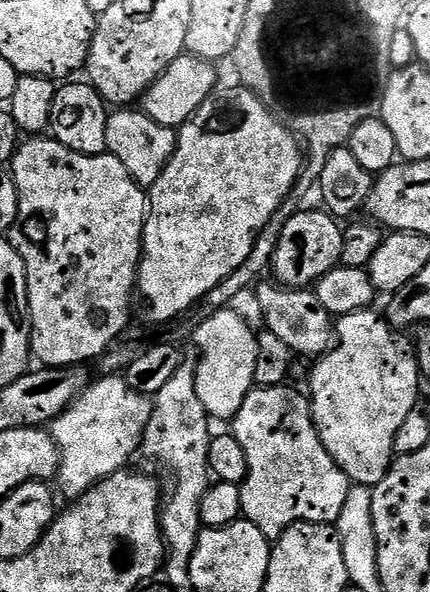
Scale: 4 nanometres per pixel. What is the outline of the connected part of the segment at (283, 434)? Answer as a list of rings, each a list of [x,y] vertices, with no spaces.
[[[288,384],[278,386],[259,386],[257,385],[246,396],[246,400],[242,400],[242,408],[238,408],[236,417],[231,419],[230,432],[238,440],[238,444],[242,444],[242,452],[246,452],[246,464],[248,465],[248,475],[246,480],[240,486],[240,495],[242,496],[242,514],[249,522],[253,522],[258,528],[258,532],[262,532],[270,540],[275,540],[284,534],[286,528],[290,528],[296,522],[326,522],[334,524],[338,520],[338,516],[342,512],[342,504],[346,504],[346,496],[348,495],[348,487],[350,485],[348,477],[342,472],[342,468],[338,468],[338,464],[330,456],[330,452],[326,452],[326,448],[322,444],[322,440],[316,431],[316,425],[312,419],[312,403],[307,397],[304,398],[296,390],[291,390]]]

